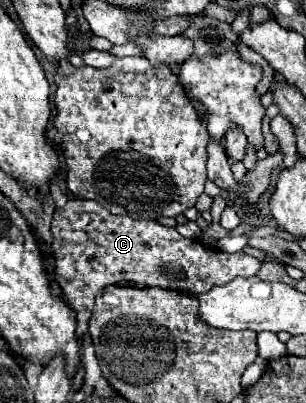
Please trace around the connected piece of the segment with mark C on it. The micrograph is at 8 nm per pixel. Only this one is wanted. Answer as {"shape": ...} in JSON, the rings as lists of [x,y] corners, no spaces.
{"shape":[[[68,200],[64,208],[56,208],[52,220],[52,254],[56,260],[58,284],[66,302],[78,314],[76,334],[88,330],[94,298],[110,284],[160,286],[198,296],[216,284],[226,284],[236,276],[254,276],[262,262],[244,252],[222,252],[204,246],[198,238],[184,238],[176,228],[162,226],[154,220],[134,220],[110,214],[100,202]]]}

